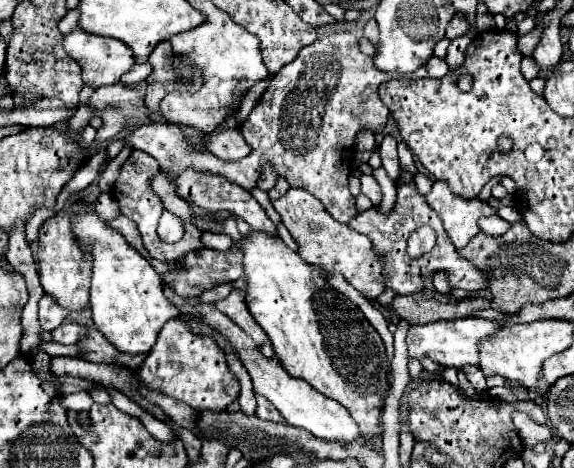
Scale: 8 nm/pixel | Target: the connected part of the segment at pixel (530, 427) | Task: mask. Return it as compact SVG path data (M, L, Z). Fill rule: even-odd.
M514 410L512 412L512 422L514 422L514 426L516 426L516 430L522 438L524 448L532 448L536 442L546 442L552 436L548 426L542 426L538 422L534 422L526 412Z

